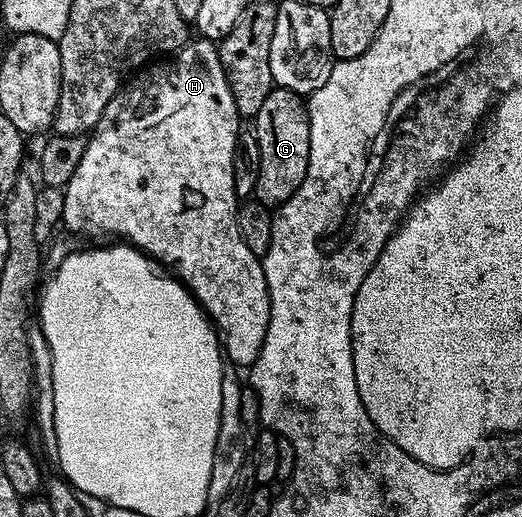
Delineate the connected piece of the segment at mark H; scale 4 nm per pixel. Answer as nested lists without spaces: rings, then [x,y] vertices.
[[[192,39],[170,58],[152,63],[146,70],[140,71],[130,83],[120,88],[109,102],[109,106],[105,106],[101,118],[96,122],[87,140],[85,154],[81,154],[81,163],[77,165],[77,170],[73,170],[73,178],[69,178],[66,188],[63,189],[62,227],[76,232],[79,236],[115,236],[111,238],[118,238],[120,241],[138,248],[140,252],[146,252],[152,260],[174,273],[185,285],[187,291],[198,300],[199,307],[207,313],[212,325],[217,329],[224,357],[230,363],[232,360],[236,364],[236,366],[234,365],[236,369],[247,370],[255,363],[257,354],[261,354],[261,346],[265,342],[265,334],[269,330],[271,303],[263,273],[262,259],[255,256],[253,250],[249,250],[249,246],[245,246],[245,238],[241,238],[241,230],[237,226],[239,204],[233,186],[233,154],[241,131],[239,123],[241,123],[241,117],[233,102],[233,94],[229,90],[225,70],[221,66],[218,47],[209,40]]]

